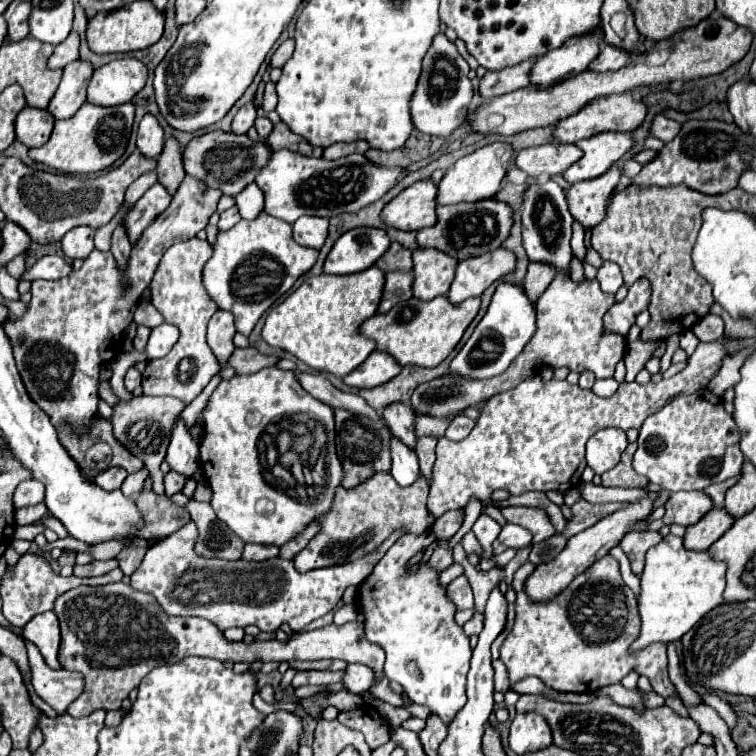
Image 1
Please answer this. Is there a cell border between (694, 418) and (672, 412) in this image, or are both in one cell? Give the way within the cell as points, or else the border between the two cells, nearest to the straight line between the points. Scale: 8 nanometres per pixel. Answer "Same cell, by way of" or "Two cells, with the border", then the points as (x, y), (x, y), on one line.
Same cell, by way of (683, 413)

